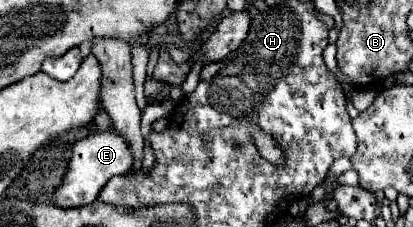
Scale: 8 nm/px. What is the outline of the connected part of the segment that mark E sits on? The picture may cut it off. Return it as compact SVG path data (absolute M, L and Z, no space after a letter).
M106 130L106 132L94 132L82 140L78 140L74 144L72 150L72 158L68 164L68 172L66 178L62 182L62 186L54 192L54 202L56 206L62 208L72 208L72 206L86 206L92 204L98 196L98 192L102 190L102 186L118 174L128 174L130 168L134 164L134 156L130 152L130 144L126 144L126 138L120 136L114 130Z

